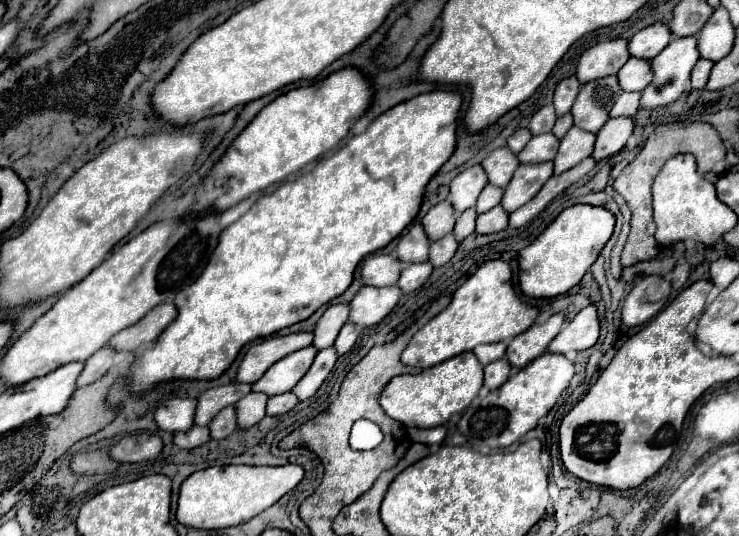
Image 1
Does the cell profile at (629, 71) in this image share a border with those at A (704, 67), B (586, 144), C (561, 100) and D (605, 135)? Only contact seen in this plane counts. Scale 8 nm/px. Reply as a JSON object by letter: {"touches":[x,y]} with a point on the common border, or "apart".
{"A":"apart","B":"apart","C":"apart","D":"apart"}

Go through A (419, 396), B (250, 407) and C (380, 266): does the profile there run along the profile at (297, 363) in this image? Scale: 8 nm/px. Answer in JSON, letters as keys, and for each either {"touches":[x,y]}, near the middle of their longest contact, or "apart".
{"A":"apart","B":{"touches":[261,392]},"C":"apart"}

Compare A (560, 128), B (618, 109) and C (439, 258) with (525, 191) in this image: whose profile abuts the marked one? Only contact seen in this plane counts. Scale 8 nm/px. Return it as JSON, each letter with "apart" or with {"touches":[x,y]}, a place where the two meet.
{"A":"apart","B":"apart","C":"apart"}

